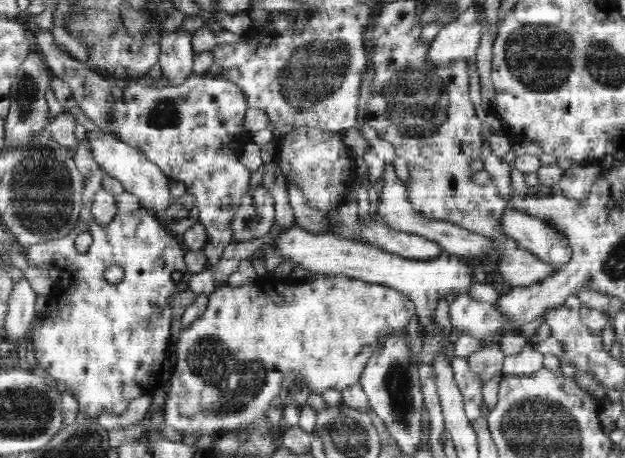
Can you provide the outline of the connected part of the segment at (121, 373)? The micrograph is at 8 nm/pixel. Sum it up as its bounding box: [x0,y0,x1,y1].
[24,207,194,420]

